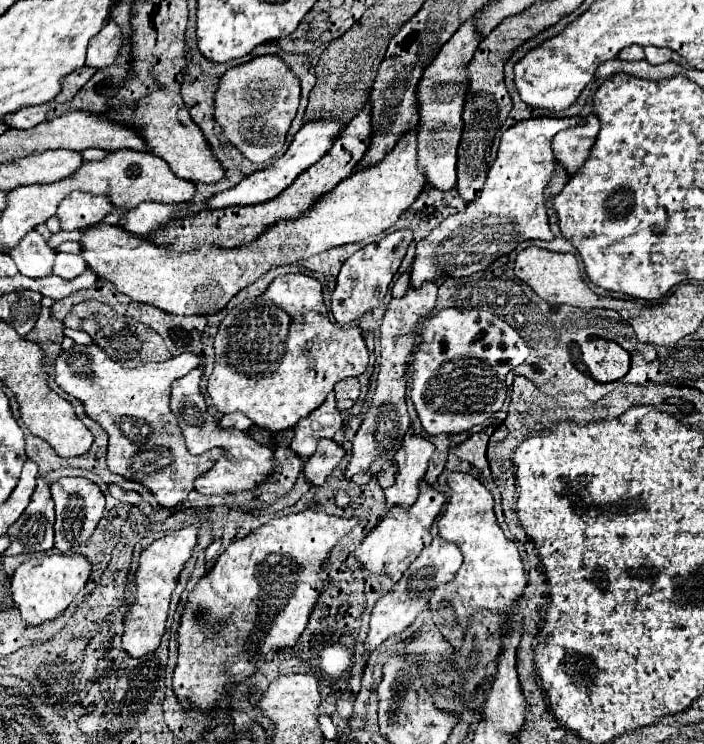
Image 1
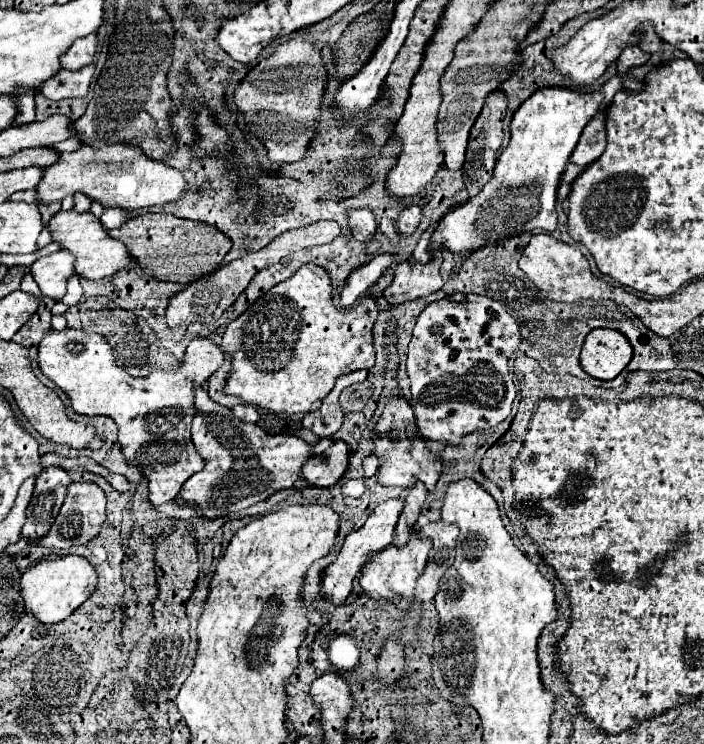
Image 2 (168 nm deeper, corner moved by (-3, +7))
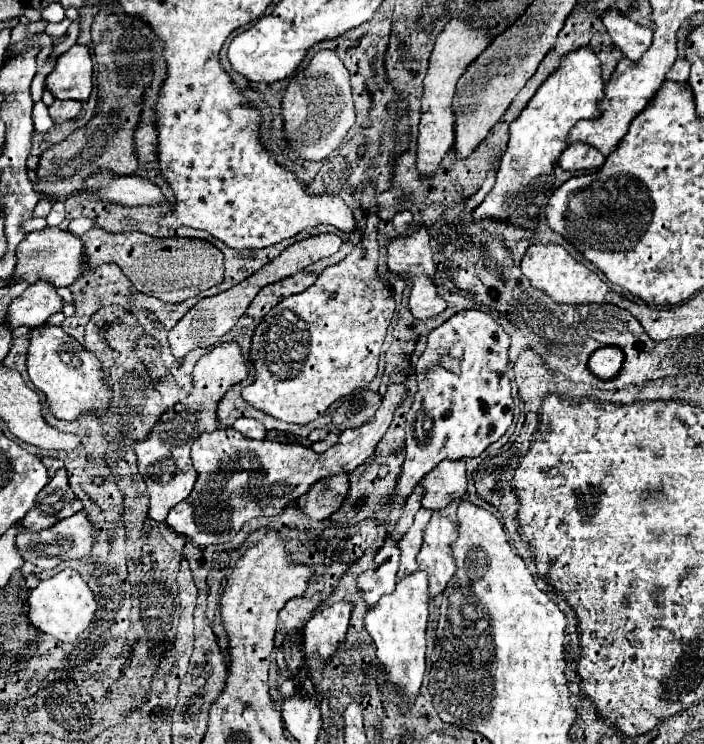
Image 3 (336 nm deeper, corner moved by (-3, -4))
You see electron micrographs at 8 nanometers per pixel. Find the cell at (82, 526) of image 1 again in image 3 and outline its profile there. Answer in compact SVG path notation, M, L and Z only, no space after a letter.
M78 512L70 518L64 518L60 522L56 522L50 528L38 530L38 532L30 532L26 528L20 528L16 534L16 546L18 546L18 554L22 556L22 560L32 562L38 568L56 568L60 562L64 560L72 560L72 558L84 558L94 544L94 530L90 520L86 518L84 512Z

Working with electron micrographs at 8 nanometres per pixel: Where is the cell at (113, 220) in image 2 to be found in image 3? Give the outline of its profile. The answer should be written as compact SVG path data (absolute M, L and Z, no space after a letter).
M78 218L78 220L74 220L74 226L69 224L68 231L76 236L80 236L82 232L88 232L90 228L94 228L94 222L92 220L88 220L88 218Z

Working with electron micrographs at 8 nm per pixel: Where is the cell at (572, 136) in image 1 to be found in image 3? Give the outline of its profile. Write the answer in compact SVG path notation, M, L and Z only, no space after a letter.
M574 144L574 146L568 146L566 152L562 152L562 156L558 158L558 164L564 170L576 172L576 170L594 170L594 168L600 168L604 164L604 160L606 158L598 150L594 150L592 146Z

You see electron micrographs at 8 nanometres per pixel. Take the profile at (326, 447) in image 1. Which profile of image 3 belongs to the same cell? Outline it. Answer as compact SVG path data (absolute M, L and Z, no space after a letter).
M342 472L334 478L326 478L324 482L314 484L310 492L298 500L298 508L310 518L324 520L342 506L346 494L348 494L348 476Z

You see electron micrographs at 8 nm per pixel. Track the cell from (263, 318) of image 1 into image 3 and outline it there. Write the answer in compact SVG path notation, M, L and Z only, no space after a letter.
M368 182L362 192L360 208L366 212L366 228L362 240L352 252L334 266L328 266L318 280L304 292L284 298L260 322L252 336L250 356L256 368L256 380L242 390L242 398L254 408L290 424L308 424L322 416L338 398L350 394L354 388L368 386L378 372L380 348L386 328L392 320L396 302L394 292L378 278L378 216L376 216L376 184Z

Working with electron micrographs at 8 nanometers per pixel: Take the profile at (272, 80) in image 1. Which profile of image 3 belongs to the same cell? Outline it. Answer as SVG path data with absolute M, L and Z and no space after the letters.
M320 50L310 64L292 76L282 100L284 132L292 150L308 160L324 160L338 148L356 120L350 74L332 50Z

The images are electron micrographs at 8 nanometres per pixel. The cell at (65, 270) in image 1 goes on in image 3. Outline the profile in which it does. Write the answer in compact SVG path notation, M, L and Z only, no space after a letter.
M38 280L36 284L28 286L16 300L12 300L2 324L10 326L12 330L18 326L34 328L38 324L44 324L48 316L60 310L62 298L56 294L56 288L44 280Z

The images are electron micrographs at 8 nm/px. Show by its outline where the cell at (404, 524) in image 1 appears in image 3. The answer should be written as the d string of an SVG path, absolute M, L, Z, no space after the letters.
M414 572L402 580L398 580L396 590L388 596L382 596L376 608L370 608L366 614L366 630L376 644L376 656L380 666L386 672L386 678L392 678L392 684L400 690L406 706L402 714L414 704L420 694L422 678L426 672L426 622L428 622L428 576L426 572Z

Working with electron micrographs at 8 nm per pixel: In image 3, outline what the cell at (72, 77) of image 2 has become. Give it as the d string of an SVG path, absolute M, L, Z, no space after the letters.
M54 100L54 104L50 106L50 116L56 120L56 124L74 120L82 110L82 102L76 100Z

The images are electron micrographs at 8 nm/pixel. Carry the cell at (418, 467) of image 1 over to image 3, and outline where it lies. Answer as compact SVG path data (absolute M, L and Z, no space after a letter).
M420 508L418 514L416 514L416 518L414 518L414 524L402 536L402 540L400 540L400 570L398 570L398 578L410 576L410 574L414 574L418 570L416 554L420 552L422 532L424 532L424 528L426 528L428 522L430 522L430 510Z

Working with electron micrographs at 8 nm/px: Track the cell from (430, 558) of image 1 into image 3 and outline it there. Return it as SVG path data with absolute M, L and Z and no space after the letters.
M438 510L432 512L432 520L424 532L424 544L418 552L418 566L428 574L430 596L440 594L456 572L452 544L458 538L458 526L450 518L444 518Z

